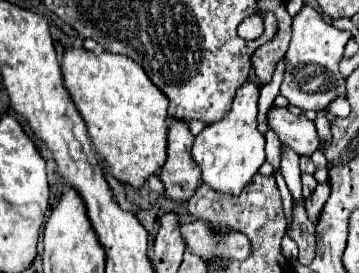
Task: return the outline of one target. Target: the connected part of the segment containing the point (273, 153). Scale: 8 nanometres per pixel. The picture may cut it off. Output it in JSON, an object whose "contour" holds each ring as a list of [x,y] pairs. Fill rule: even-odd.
{"contour":[[[267,127],[267,133],[265,133],[265,139],[267,139],[267,161],[273,165],[273,167],[279,167],[279,145],[281,141],[277,139],[277,135],[273,133],[273,129]]]}

